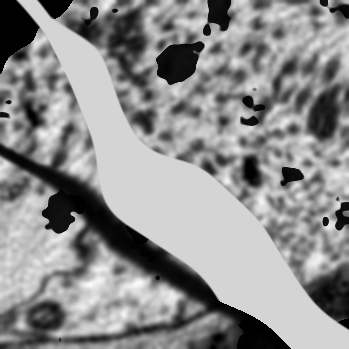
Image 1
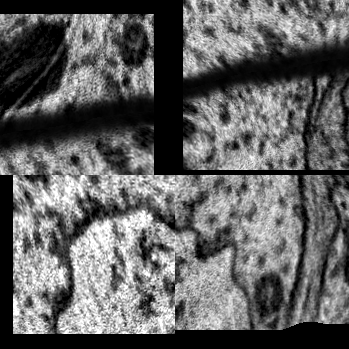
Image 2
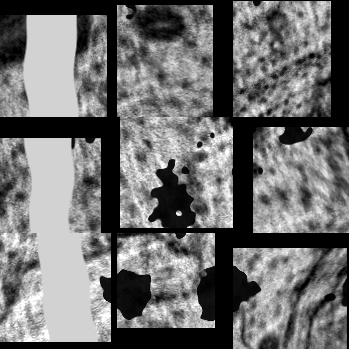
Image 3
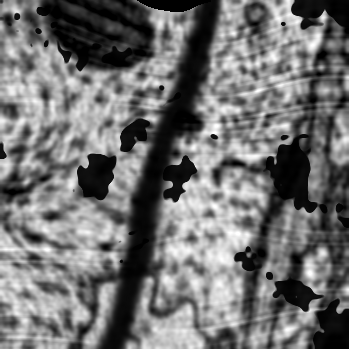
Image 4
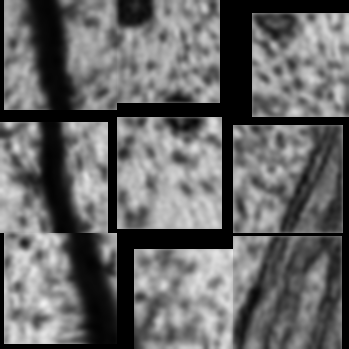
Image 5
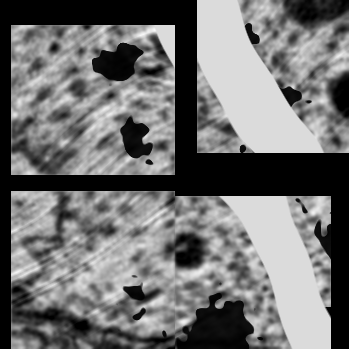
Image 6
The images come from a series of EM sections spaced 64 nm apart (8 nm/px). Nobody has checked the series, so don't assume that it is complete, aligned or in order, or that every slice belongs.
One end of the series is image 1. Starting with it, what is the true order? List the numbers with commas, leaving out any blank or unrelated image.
1, 2, 3, 4, 5, 6

